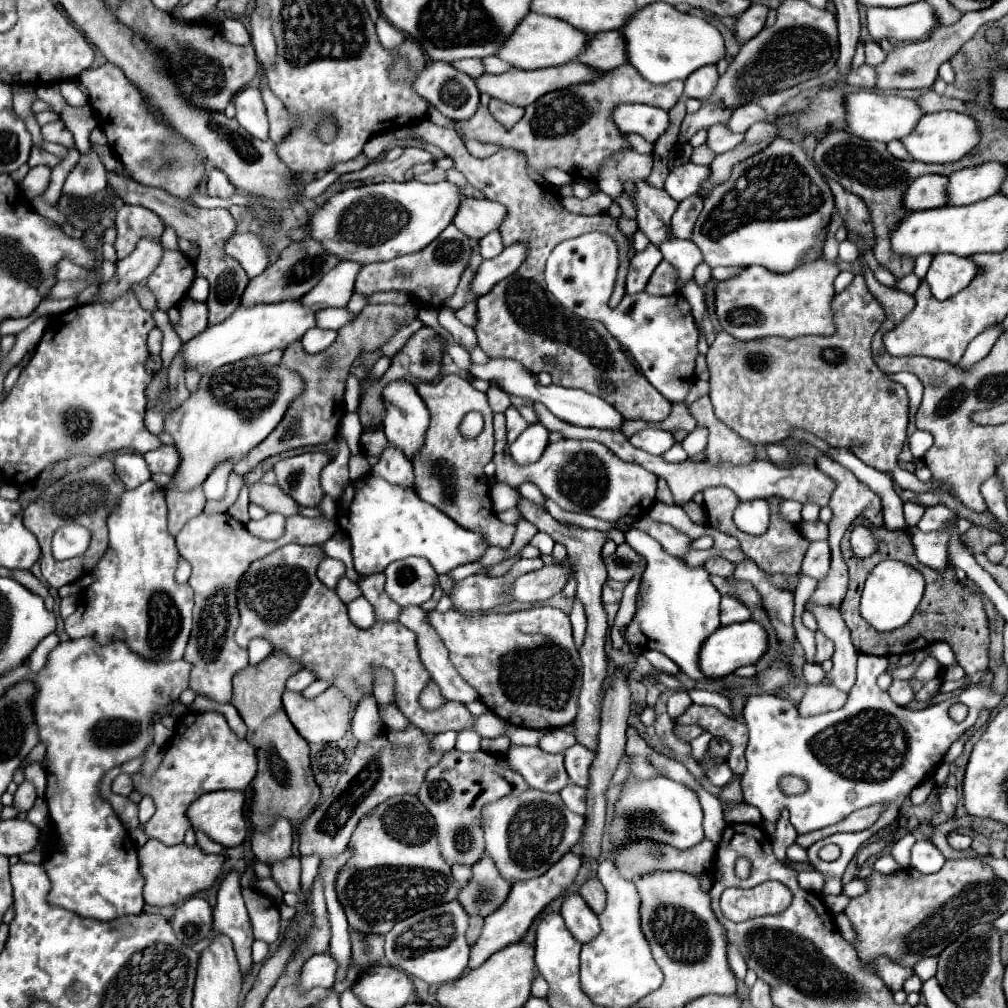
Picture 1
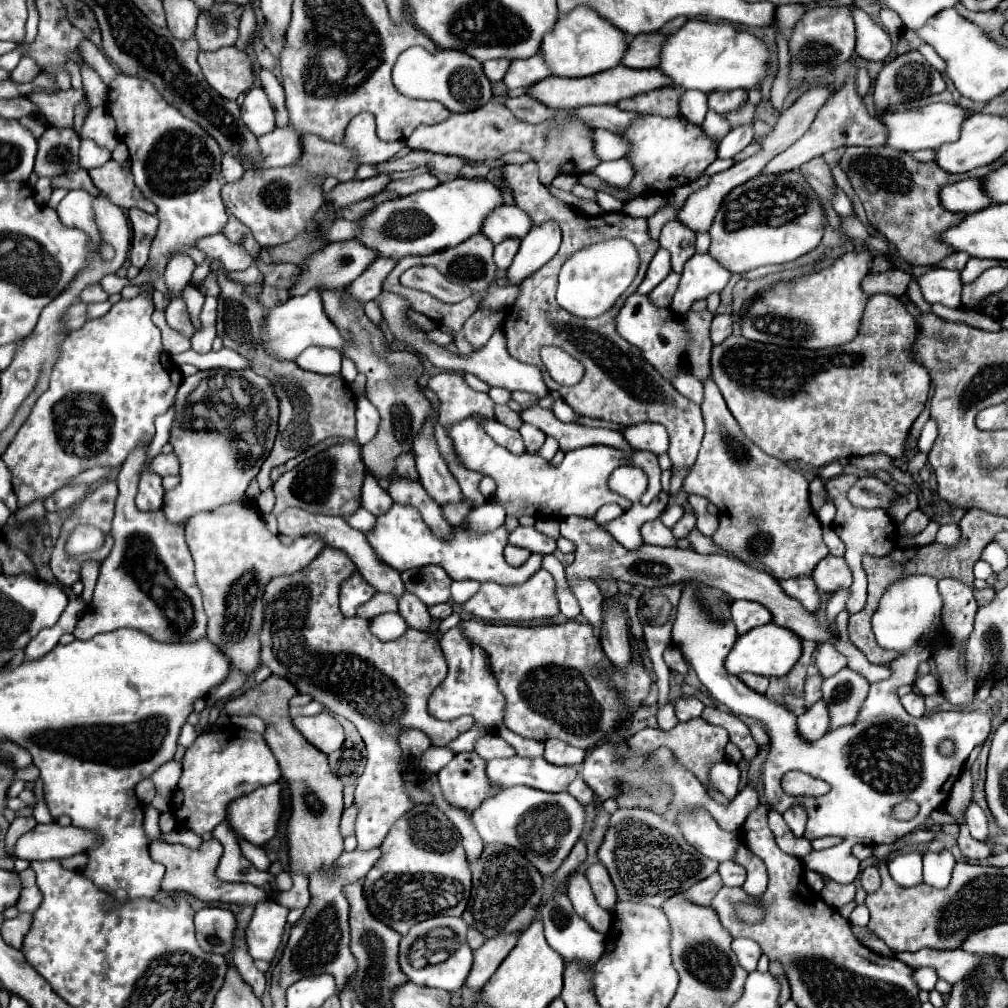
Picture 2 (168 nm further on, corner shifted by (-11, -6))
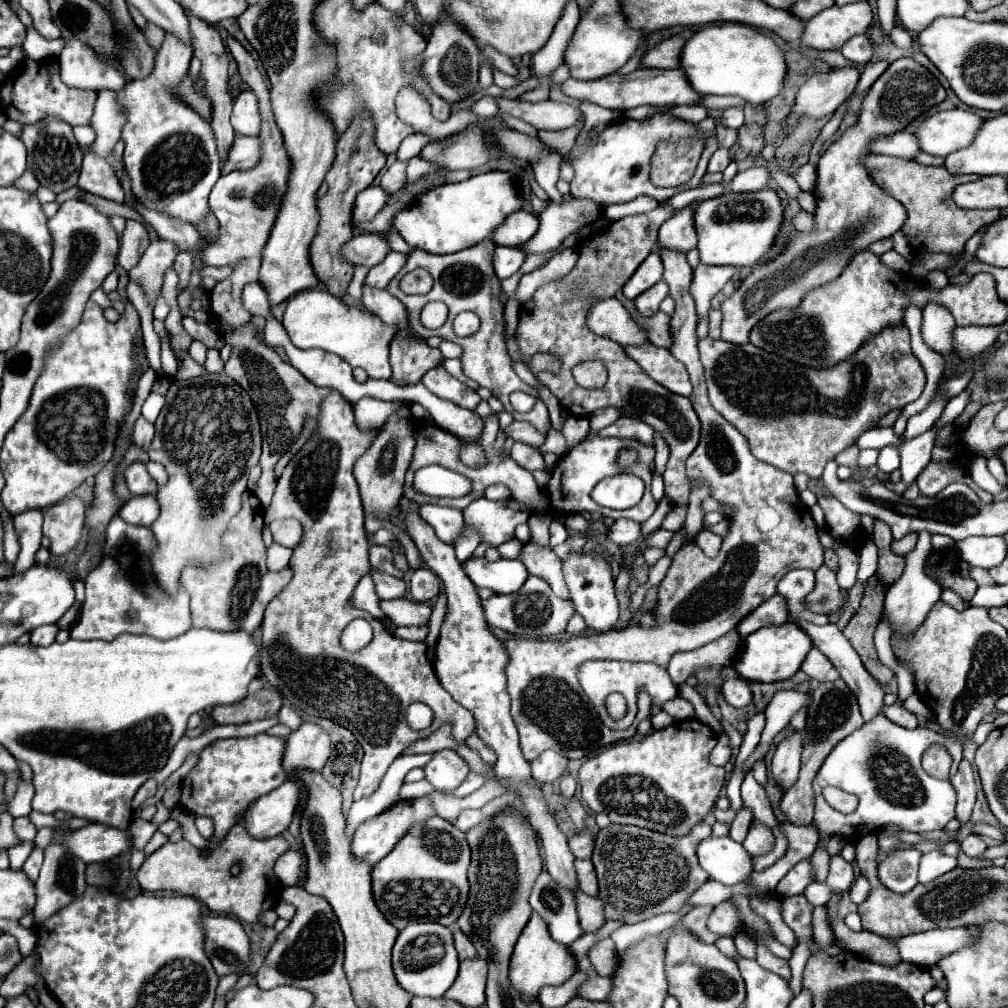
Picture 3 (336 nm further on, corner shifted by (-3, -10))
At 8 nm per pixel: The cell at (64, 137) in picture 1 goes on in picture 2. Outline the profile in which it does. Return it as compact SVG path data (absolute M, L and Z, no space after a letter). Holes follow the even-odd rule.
M47 127L45 133L37 139L37 157L35 157L35 173L39 177L59 177L71 171L79 169L79 135L73 129L57 129L57 127Z

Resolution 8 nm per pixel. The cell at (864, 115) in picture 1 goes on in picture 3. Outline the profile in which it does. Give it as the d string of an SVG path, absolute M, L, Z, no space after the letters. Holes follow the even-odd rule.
M937 111L929 117L917 119L913 123L913 135L917 137L921 151L947 157L951 151L957 151L959 147L967 147L967 143L971 143L981 121L983 119L973 111Z

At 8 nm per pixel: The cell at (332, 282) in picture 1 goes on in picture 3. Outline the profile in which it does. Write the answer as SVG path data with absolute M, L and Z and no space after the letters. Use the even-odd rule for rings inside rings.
M389 251L387 257L379 265L375 265L373 269L369 269L363 285L365 287L375 287L375 289L385 289L387 283L399 273L399 269L403 267L405 261L407 261L407 257L403 253Z

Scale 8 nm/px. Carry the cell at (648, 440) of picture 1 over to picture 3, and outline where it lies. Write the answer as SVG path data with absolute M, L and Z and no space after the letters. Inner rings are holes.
M619 417L613 425L597 431L599 437L617 437L617 439L637 439L643 445L653 447L655 431L653 427L647 427L647 423L631 417Z

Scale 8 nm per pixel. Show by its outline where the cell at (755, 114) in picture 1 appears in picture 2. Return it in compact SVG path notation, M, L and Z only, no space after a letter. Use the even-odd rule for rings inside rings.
M743 125L743 127L731 129L723 137L723 141L721 141L719 149L717 149L717 157L719 159L731 159L739 151L743 151L751 141L753 141L753 127L751 125Z

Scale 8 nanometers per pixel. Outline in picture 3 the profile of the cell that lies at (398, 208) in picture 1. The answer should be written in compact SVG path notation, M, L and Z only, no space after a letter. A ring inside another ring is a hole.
M489 171L475 175L461 183L447 183L425 191L421 201L401 209L393 217L393 229L413 247L433 255L455 253L459 249L473 247L475 243L489 239L497 223L503 223L507 215L521 207L521 197L515 191L515 181L509 173ZM495 205L495 215L491 207Z

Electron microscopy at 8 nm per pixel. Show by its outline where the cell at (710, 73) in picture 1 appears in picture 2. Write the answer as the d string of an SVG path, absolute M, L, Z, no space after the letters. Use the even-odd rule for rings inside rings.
M735 89L731 93L725 91L713 91L709 95L709 109L725 115L731 111L741 109L747 103L747 91L745 89Z

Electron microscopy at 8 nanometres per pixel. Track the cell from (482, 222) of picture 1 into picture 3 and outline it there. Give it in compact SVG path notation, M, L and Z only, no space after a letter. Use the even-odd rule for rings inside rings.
M515 211L511 213L491 235L491 241L495 245L509 245L509 247L519 247L531 235L535 235L539 227L539 221L535 215L527 211Z

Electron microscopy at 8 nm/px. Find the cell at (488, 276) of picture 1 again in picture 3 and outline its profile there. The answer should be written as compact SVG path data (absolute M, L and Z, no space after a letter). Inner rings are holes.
M571 199L563 205L549 203L549 207L539 215L539 231L519 249L525 255L543 255L553 251L567 235L579 231L587 223L593 223L601 215L603 207L595 207L595 203L587 199Z

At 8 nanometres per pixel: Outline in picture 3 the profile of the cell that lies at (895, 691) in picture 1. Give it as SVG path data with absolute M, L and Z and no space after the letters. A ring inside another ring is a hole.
M895 703L895 705L889 705L889 707L883 707L883 715L887 719L891 719L893 723L899 723L901 727L907 727L907 729L915 729L919 725L917 717L913 713L909 713L903 705Z

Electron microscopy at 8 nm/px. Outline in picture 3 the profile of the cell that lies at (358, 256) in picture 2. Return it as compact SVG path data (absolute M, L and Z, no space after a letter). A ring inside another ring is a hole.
M379 233L357 235L357 237L349 239L341 249L341 255L347 263L351 263L353 267L363 265L367 269L381 263L387 253L389 253L387 241Z

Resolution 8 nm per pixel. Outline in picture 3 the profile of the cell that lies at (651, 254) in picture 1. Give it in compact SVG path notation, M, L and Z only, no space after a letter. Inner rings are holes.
M651 253L635 271L635 275L625 283L623 287L623 295L627 299L635 299L639 297L643 291L647 291L649 287L653 287L655 283L659 283L663 279L663 263L659 253Z

